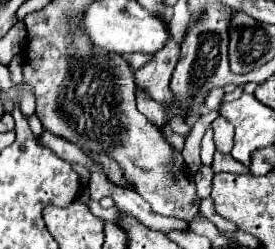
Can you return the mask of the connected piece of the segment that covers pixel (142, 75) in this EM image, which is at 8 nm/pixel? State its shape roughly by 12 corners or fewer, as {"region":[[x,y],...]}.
{"region":[[169,43],[135,71],[137,85],[157,103],[173,103],[169,79],[179,43]]}

